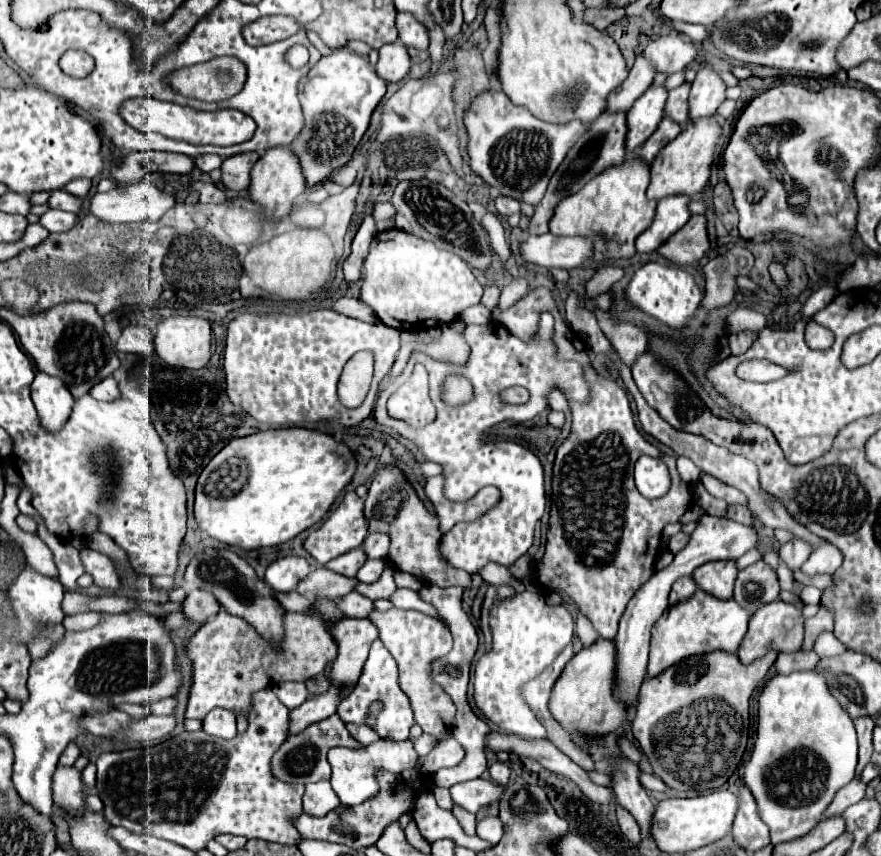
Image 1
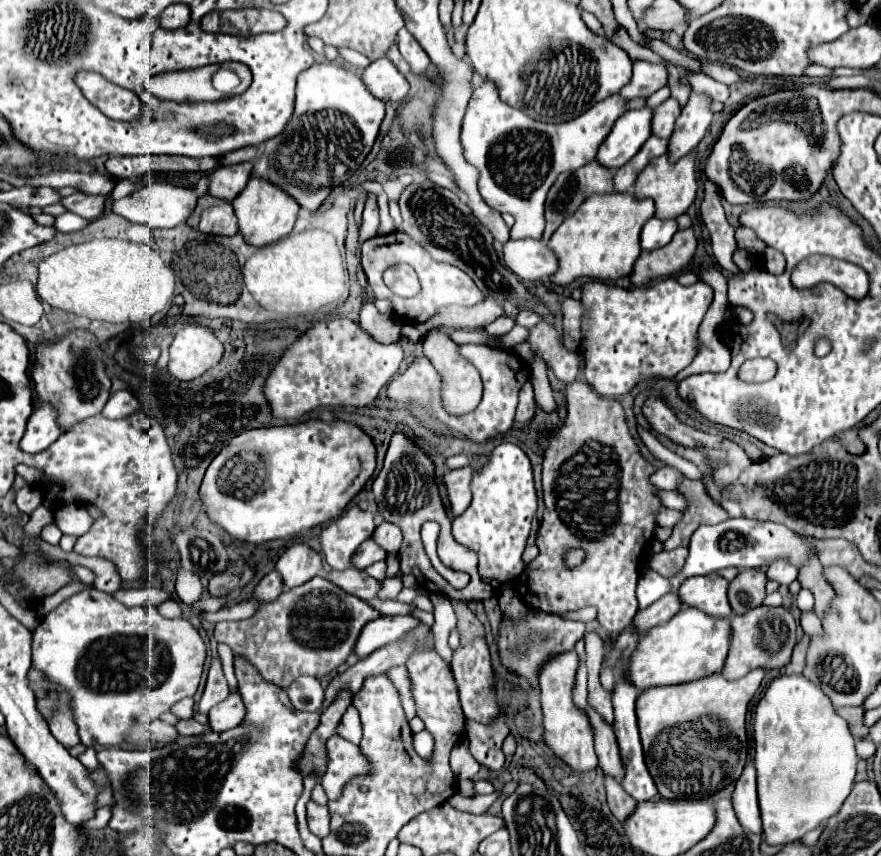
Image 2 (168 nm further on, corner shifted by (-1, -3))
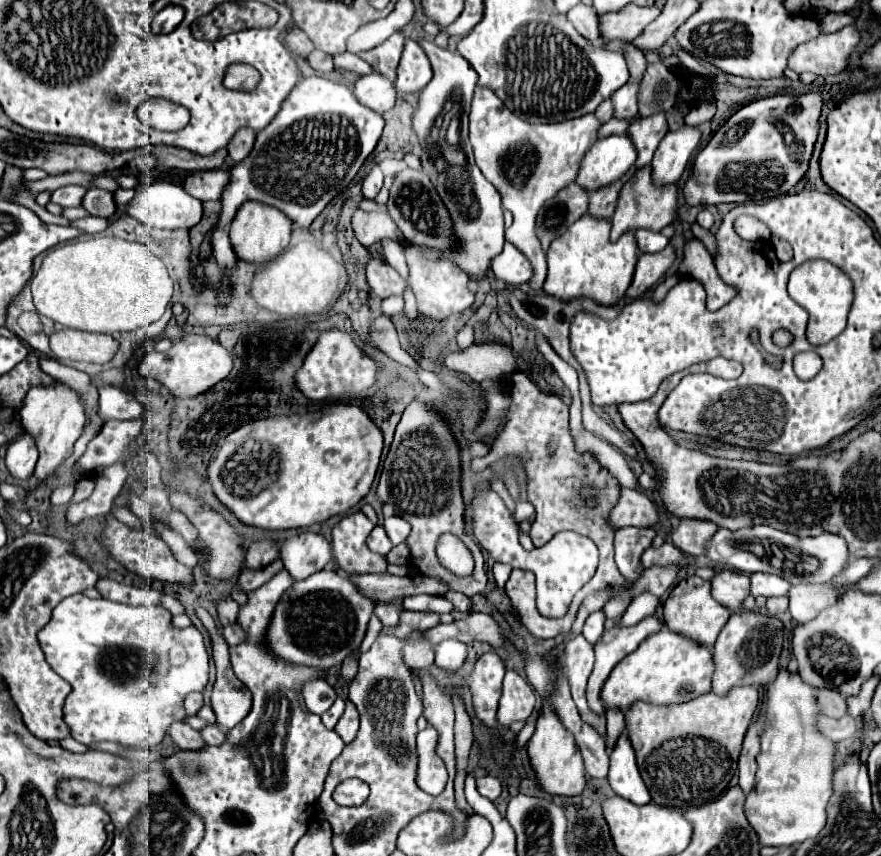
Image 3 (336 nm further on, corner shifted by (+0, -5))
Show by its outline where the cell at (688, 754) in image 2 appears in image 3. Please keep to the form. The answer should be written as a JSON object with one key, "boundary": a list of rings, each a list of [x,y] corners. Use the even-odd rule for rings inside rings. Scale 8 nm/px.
{"boundary":[[[737,685],[723,697],[711,691],[675,705],[633,703],[625,711],[625,729],[653,801],[681,809],[689,803],[703,805],[715,801],[737,773],[741,743],[757,703],[759,693],[753,685]],[[687,787],[691,789],[687,791]]]}

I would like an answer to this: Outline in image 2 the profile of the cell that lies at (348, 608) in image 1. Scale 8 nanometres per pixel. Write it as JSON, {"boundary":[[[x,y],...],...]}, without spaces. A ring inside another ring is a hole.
{"boundary":[[[372,599],[368,601],[374,609],[378,609],[382,615],[408,615],[412,613],[416,607],[410,603],[402,603],[402,601],[382,601],[382,599]]]}

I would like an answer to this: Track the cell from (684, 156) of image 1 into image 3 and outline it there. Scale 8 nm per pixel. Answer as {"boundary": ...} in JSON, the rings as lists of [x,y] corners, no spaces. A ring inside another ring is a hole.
{"boundary":[[[651,165],[641,167],[635,173],[635,179],[623,187],[623,195],[619,195],[619,203],[615,209],[615,215],[611,217],[611,241],[619,239],[627,229],[651,229],[651,231],[661,231],[663,227],[675,223],[679,215],[679,201],[677,201],[677,185],[655,185],[651,177]]]}

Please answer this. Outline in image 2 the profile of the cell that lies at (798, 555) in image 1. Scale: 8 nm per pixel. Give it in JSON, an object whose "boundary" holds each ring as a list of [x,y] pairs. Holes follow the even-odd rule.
{"boundary":[[[784,561],[772,563],[772,565],[768,567],[768,571],[766,571],[766,577],[768,577],[770,581],[776,581],[778,585],[790,585],[790,583],[796,579],[796,575],[798,575],[796,567],[792,569],[792,565],[790,565],[790,563],[784,563]]]}

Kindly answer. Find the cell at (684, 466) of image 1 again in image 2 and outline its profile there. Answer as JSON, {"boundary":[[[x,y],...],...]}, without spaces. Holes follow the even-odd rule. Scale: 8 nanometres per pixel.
{"boundary":[[[660,467],[656,469],[656,473],[652,475],[652,485],[658,485],[660,489],[676,489],[680,483],[680,471],[676,471],[674,467]]]}

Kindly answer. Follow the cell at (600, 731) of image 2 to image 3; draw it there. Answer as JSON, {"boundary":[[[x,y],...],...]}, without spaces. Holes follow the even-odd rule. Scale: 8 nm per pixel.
{"boundary":[[[649,615],[633,627],[613,627],[601,635],[595,645],[595,667],[587,685],[587,703],[597,715],[605,715],[601,689],[613,667],[623,657],[633,653],[643,639],[663,629],[663,625],[663,619],[659,619],[657,615]]]}

